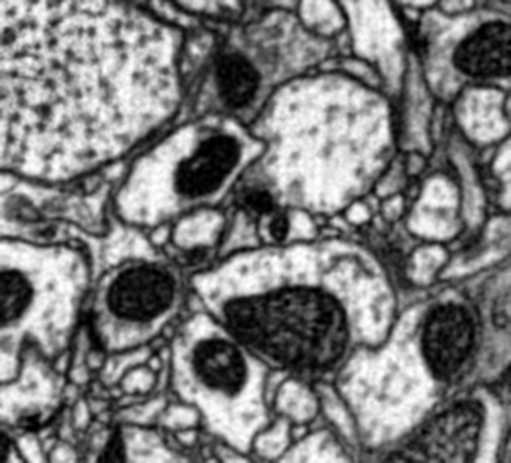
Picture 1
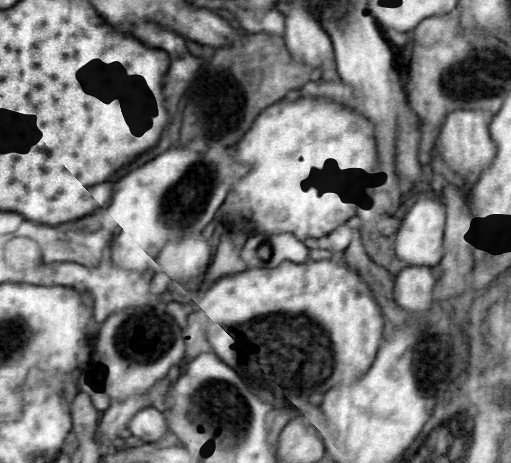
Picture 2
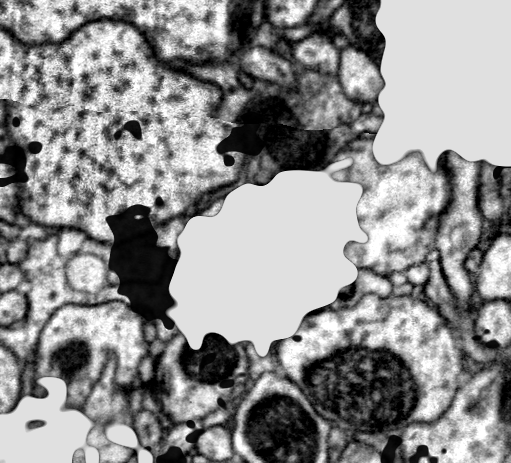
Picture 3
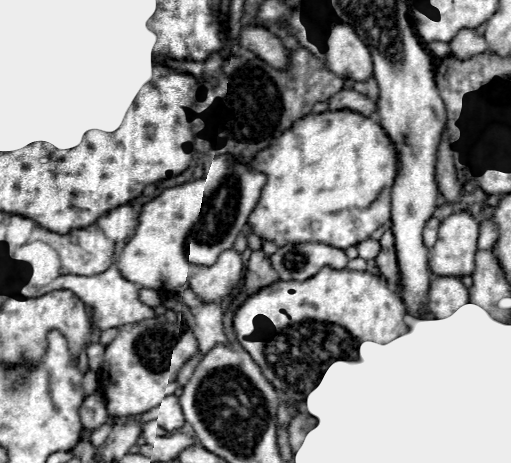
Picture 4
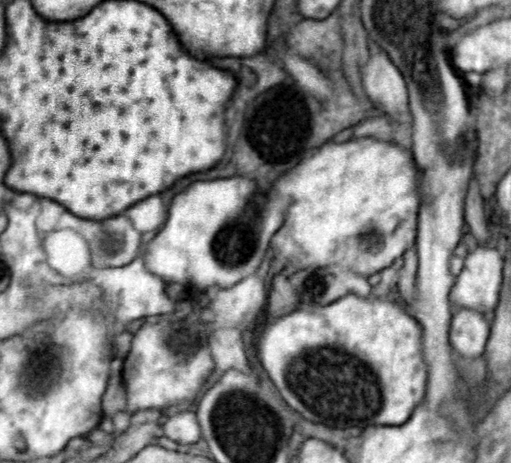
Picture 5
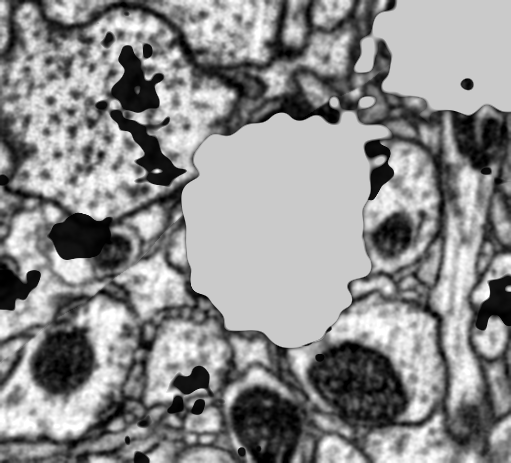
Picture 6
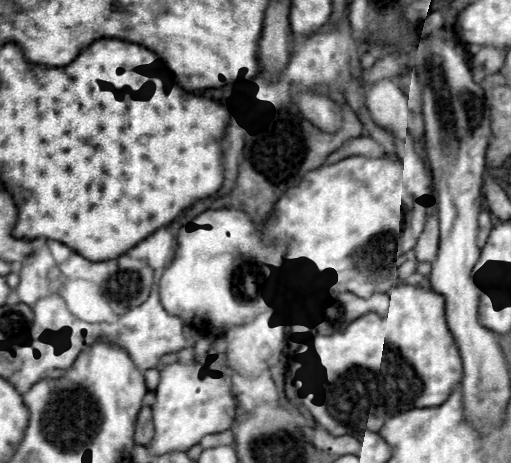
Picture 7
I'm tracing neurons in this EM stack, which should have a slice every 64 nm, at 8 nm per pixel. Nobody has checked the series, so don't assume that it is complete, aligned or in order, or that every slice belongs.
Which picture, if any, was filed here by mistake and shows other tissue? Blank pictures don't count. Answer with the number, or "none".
none

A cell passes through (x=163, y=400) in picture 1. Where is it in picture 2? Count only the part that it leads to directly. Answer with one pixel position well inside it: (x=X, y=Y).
(x=132, y=455)

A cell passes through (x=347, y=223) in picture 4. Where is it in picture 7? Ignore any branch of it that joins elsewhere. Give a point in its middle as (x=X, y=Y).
(x=354, y=226)

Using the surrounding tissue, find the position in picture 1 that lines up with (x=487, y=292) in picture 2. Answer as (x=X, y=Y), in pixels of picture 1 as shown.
(x=500, y=272)

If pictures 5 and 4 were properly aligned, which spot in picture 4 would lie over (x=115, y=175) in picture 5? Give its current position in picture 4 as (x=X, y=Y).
(x=82, y=186)

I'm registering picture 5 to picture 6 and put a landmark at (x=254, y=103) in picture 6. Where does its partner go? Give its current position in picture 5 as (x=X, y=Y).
(x=248, y=93)

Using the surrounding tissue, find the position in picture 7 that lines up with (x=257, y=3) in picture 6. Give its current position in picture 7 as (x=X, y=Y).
(x=236, y=19)

